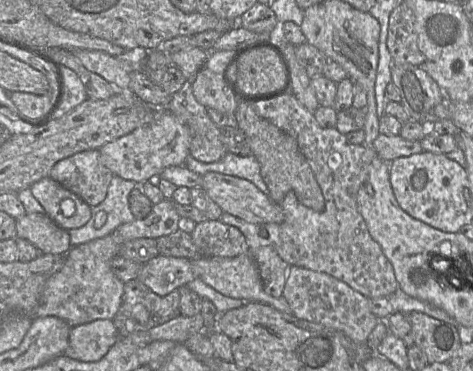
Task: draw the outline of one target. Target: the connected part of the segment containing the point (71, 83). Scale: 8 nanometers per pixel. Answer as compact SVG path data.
M60 65L59 72L62 82L61 98L57 107L50 114L50 119L68 113L88 98L82 81L73 70Z

